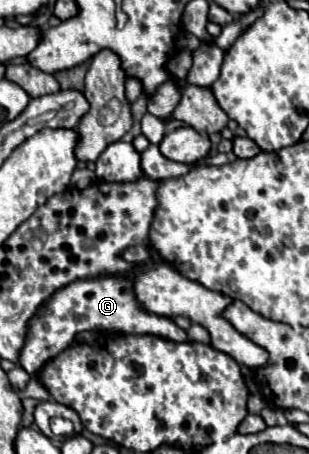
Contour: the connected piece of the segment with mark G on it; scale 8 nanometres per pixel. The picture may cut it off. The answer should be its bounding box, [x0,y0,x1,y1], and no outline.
[19,278,187,376]

